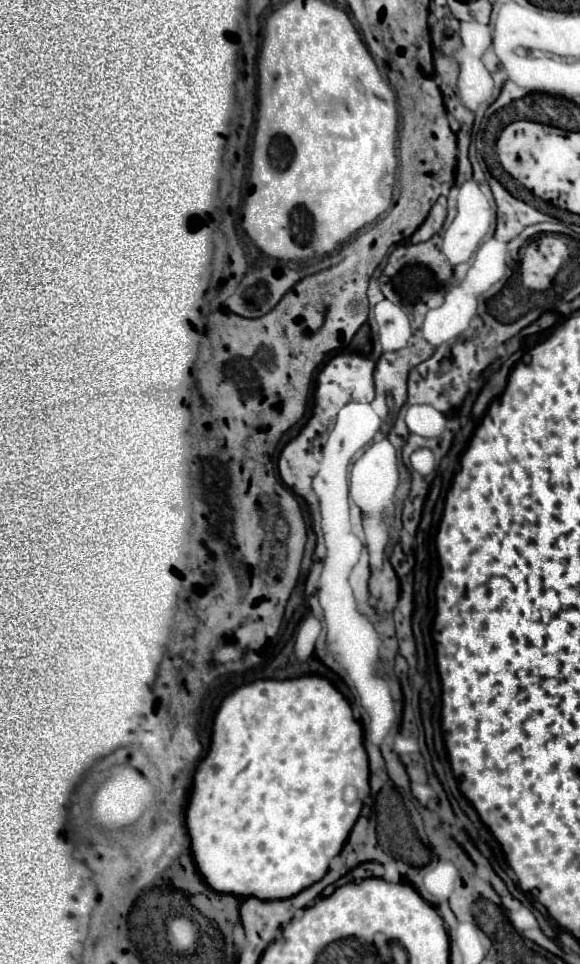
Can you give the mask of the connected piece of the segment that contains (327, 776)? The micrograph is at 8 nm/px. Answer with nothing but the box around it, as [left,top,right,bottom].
[187,675,369,901]

